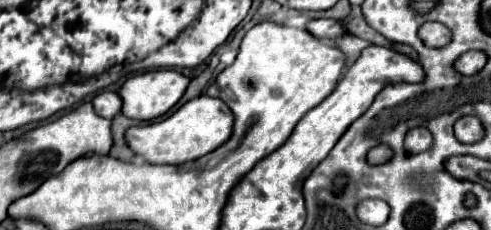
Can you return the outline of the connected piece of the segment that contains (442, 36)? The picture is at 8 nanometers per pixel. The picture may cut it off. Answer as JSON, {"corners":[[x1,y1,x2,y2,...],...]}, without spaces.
{"corners":[[429,21,429,23,423,23,419,27,419,35,421,35,421,41,427,45,427,47,443,47,445,43,449,43,451,35,449,35,449,29,441,23,435,23,435,21]]}

